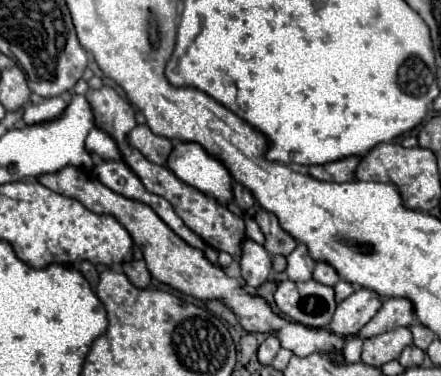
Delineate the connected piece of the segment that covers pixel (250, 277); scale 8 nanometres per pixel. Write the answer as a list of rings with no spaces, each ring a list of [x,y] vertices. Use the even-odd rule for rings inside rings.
[[[246,240],[242,246],[242,278],[248,286],[258,288],[268,280],[268,274],[272,270],[270,254],[264,250],[264,246],[256,244],[254,240]]]

